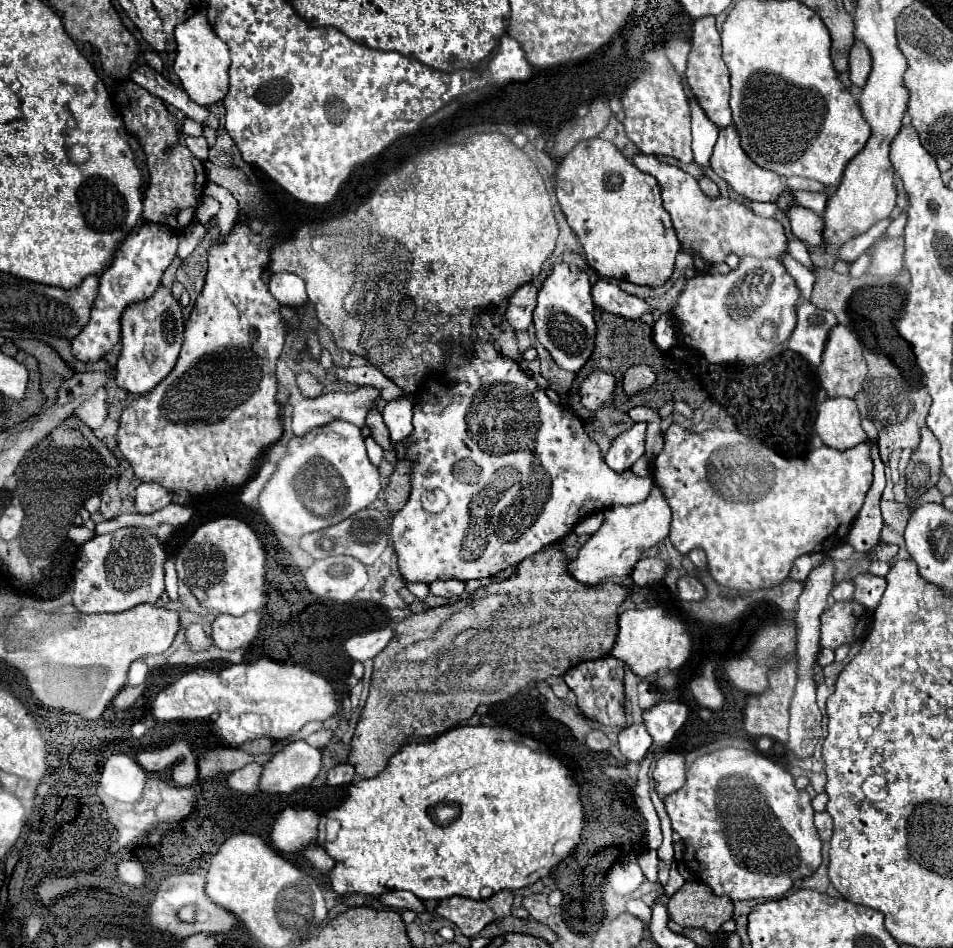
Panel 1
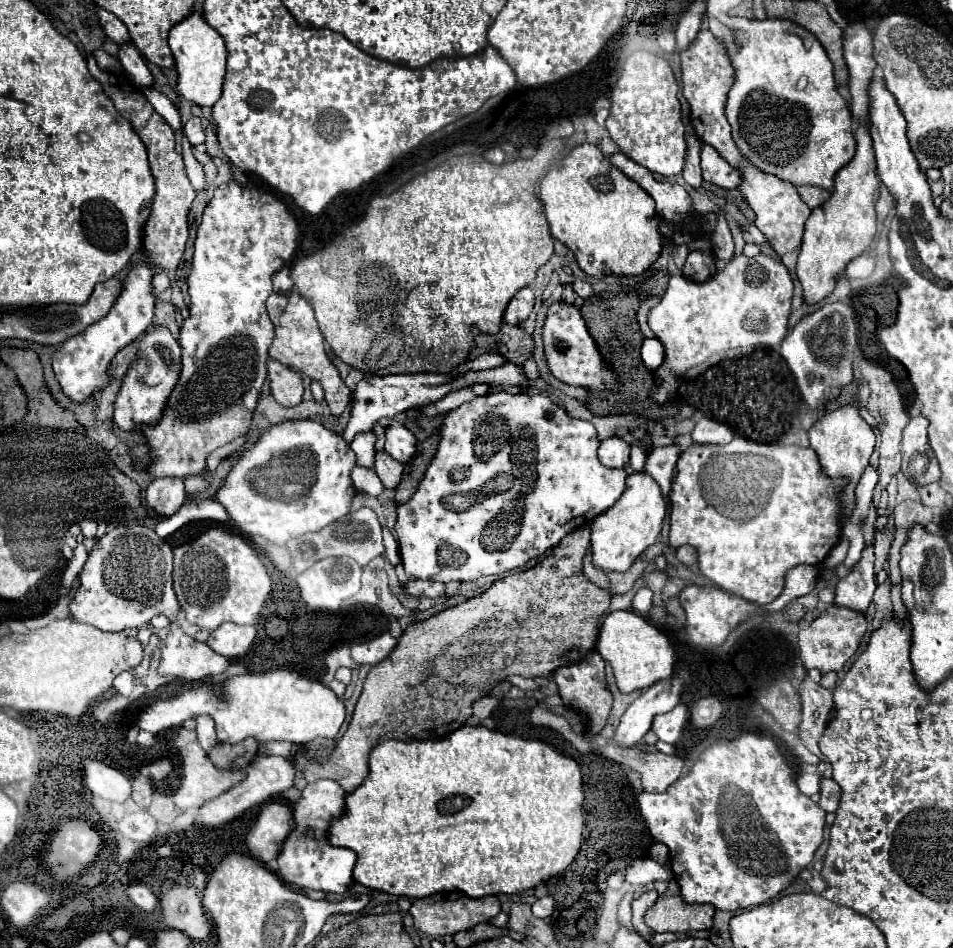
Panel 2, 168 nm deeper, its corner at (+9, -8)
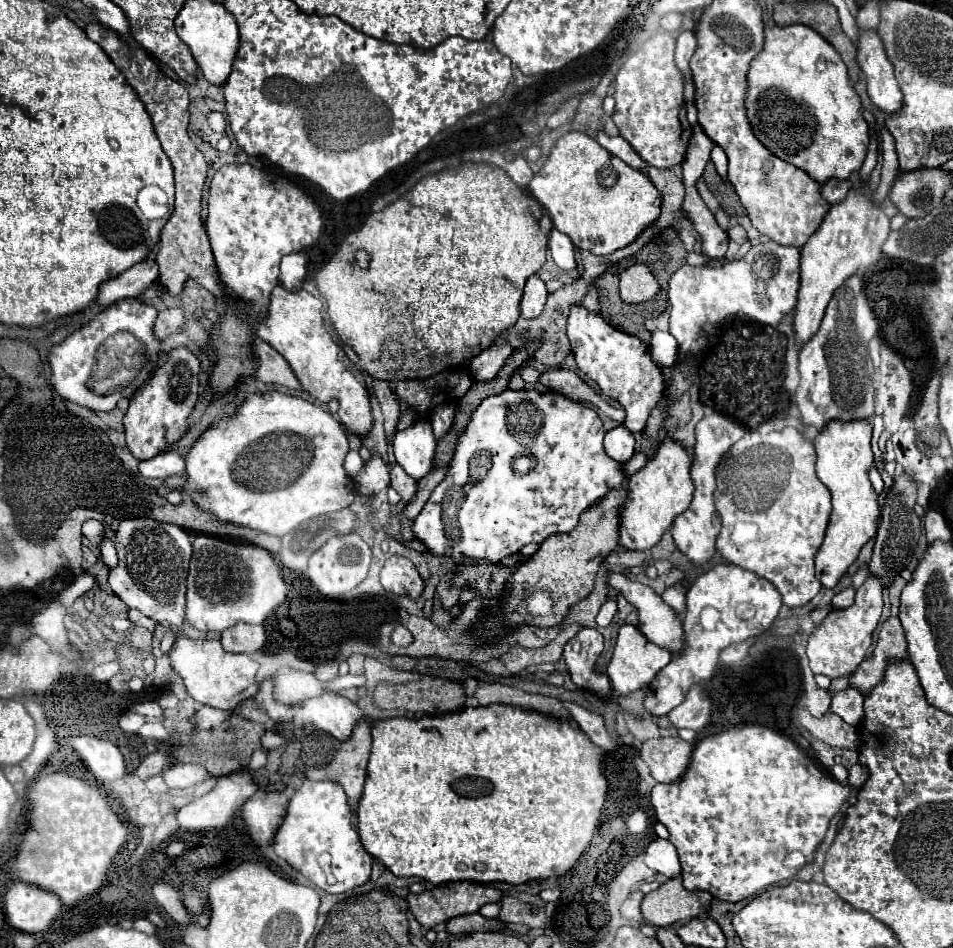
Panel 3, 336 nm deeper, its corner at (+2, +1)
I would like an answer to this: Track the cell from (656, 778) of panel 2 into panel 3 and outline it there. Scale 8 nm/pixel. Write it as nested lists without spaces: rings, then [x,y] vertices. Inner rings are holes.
[[[657,737],[639,745],[641,759],[659,783],[673,783],[689,767],[693,745],[679,737]]]

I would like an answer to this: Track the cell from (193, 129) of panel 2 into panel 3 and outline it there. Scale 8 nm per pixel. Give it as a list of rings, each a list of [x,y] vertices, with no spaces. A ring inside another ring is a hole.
[[[209,113],[209,115],[207,115],[207,123],[209,123],[209,127],[211,127],[213,131],[217,131],[217,133],[223,133],[225,127],[227,127],[225,117],[223,117],[221,113]]]

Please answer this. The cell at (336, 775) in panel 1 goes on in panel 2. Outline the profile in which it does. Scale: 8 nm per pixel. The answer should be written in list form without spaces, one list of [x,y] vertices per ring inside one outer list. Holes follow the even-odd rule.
[[[318,780],[308,784],[302,790],[300,800],[294,802],[294,830],[284,840],[282,850],[278,854],[280,876],[298,886],[322,890],[326,894],[346,894],[354,886],[352,870],[356,864],[356,852],[340,846],[332,846],[328,842],[328,828],[334,818],[342,816],[346,792],[334,780]]]

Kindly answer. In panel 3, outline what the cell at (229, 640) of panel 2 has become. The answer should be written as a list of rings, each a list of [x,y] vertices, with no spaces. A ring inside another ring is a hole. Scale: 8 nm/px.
[[[237,623],[233,629],[221,633],[221,643],[223,649],[231,653],[255,653],[265,645],[265,629],[263,625]]]

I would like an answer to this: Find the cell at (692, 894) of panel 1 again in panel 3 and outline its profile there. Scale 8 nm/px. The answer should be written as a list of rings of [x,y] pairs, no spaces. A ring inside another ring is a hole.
[[[677,877],[663,883],[657,891],[647,893],[641,911],[649,923],[667,927],[677,921],[707,917],[711,899],[713,897],[707,891],[687,891],[681,877]]]

